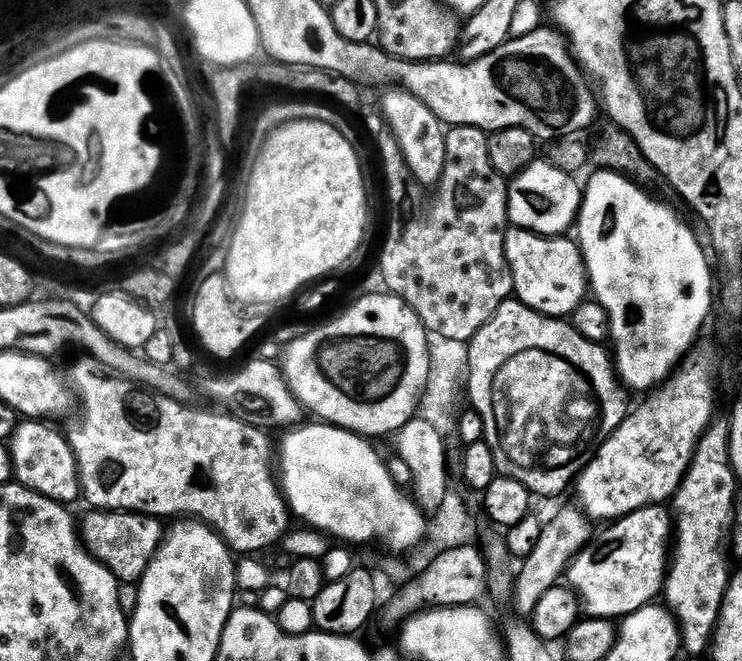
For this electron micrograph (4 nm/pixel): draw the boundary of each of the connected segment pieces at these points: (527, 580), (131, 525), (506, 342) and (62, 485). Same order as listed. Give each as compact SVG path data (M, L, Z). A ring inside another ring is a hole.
M575 507L566 508L560 511L548 524L546 530L542 531L538 542L534 546L526 565L521 572L517 573L512 594L519 615L530 616L537 608L538 602L550 589L557 587L557 584L566 568L591 545L593 523L587 516Z
M107 510L89 511L84 524L79 525L78 531L82 537L82 543L102 566L112 571L116 579L121 582L138 582L144 576L144 572L150 566L154 554L160 549L162 539L161 521L155 516L145 516L139 512L110 512Z
M515 298L502 302L502 306L498 306L494 318L490 318L490 322L486 322L486 326L482 326L482 330L478 330L478 334L474 334L474 338L467 347L468 366L466 371L466 386L468 382L468 396L472 399L471 407L484 420L484 440L493 446L499 445L500 420L508 419L508 425L504 428L504 448L497 447L495 449L497 473L509 476L511 480L522 482L527 486L529 492L535 494L537 497L556 496L559 492L566 491L567 488L569 491L580 473L587 468L588 463L598 455L600 447L604 445L604 441L612 437L614 430L618 430L618 426L626 419L630 411L630 403L628 404L627 396L629 393L626 391L625 385L618 375L609 349L607 352L604 349L606 347L603 343L588 340L567 319L544 316Z
M33 419L18 424L10 439L12 460L16 466L15 479L24 487L33 488L38 494L68 506L71 500L79 501L82 496L80 467L67 435L63 431L55 432L48 424L51 423Z

